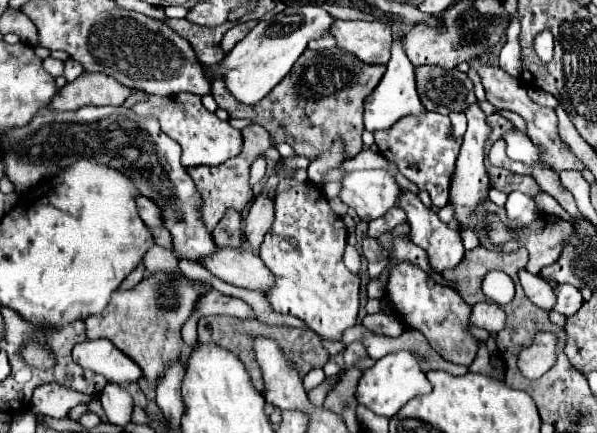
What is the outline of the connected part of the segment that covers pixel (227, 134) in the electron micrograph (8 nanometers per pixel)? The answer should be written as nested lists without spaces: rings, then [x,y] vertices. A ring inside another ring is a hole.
[[[177,93],[177,95],[167,95],[167,97],[145,95],[145,101],[135,103],[131,109],[143,117],[153,115],[159,121],[161,129],[181,145],[183,167],[221,165],[229,157],[235,157],[241,153],[241,147],[243,147],[241,131],[235,131],[227,121],[221,121],[215,113],[207,111],[199,95],[191,95],[191,93]]]

